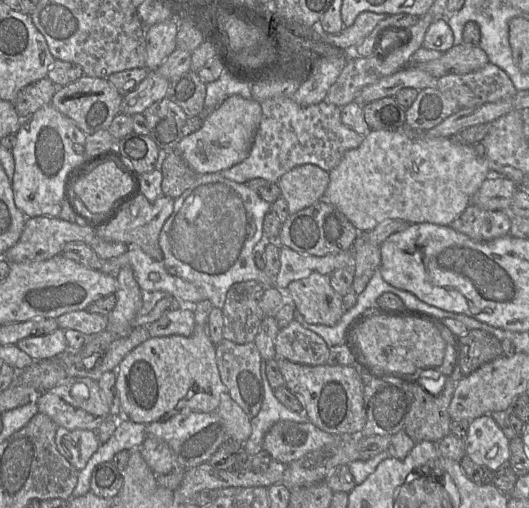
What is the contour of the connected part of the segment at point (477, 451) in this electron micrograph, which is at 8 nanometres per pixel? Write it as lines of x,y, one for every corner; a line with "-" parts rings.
483,415
470,422
465,448
466,455
473,462
492,471
509,463
510,440
491,415

